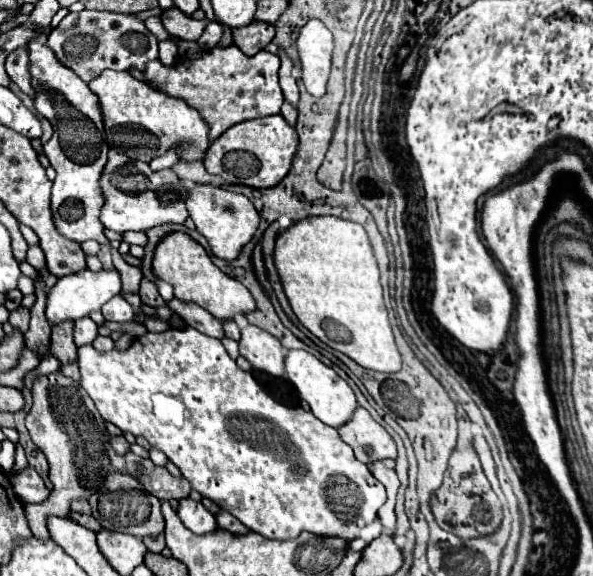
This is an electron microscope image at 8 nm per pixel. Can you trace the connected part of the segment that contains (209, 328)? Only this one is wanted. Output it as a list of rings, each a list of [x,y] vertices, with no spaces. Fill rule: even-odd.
[[[172,299],[170,309],[174,313],[178,313],[186,323],[196,327],[200,333],[204,333],[208,337],[216,337],[216,339],[224,337],[222,323],[214,315],[210,315],[206,309],[202,309],[200,305],[190,305],[190,303],[182,303],[178,299]]]

